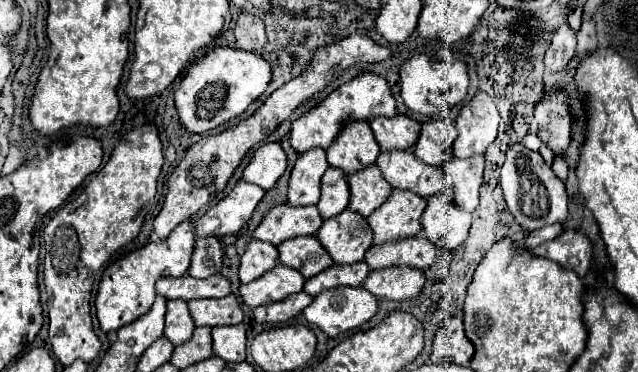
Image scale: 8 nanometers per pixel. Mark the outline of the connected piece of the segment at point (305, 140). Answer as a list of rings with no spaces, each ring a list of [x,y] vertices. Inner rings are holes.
[[[364,72],[342,86],[338,86],[334,92],[330,92],[320,104],[316,104],[312,110],[302,114],[298,120],[292,122],[292,132],[290,132],[290,142],[292,148],[302,154],[310,148],[326,148],[334,142],[338,132],[346,122],[352,120],[370,120],[374,116],[394,116],[396,114],[396,104],[394,96],[390,92],[390,86],[386,78],[374,74],[374,72]]]

